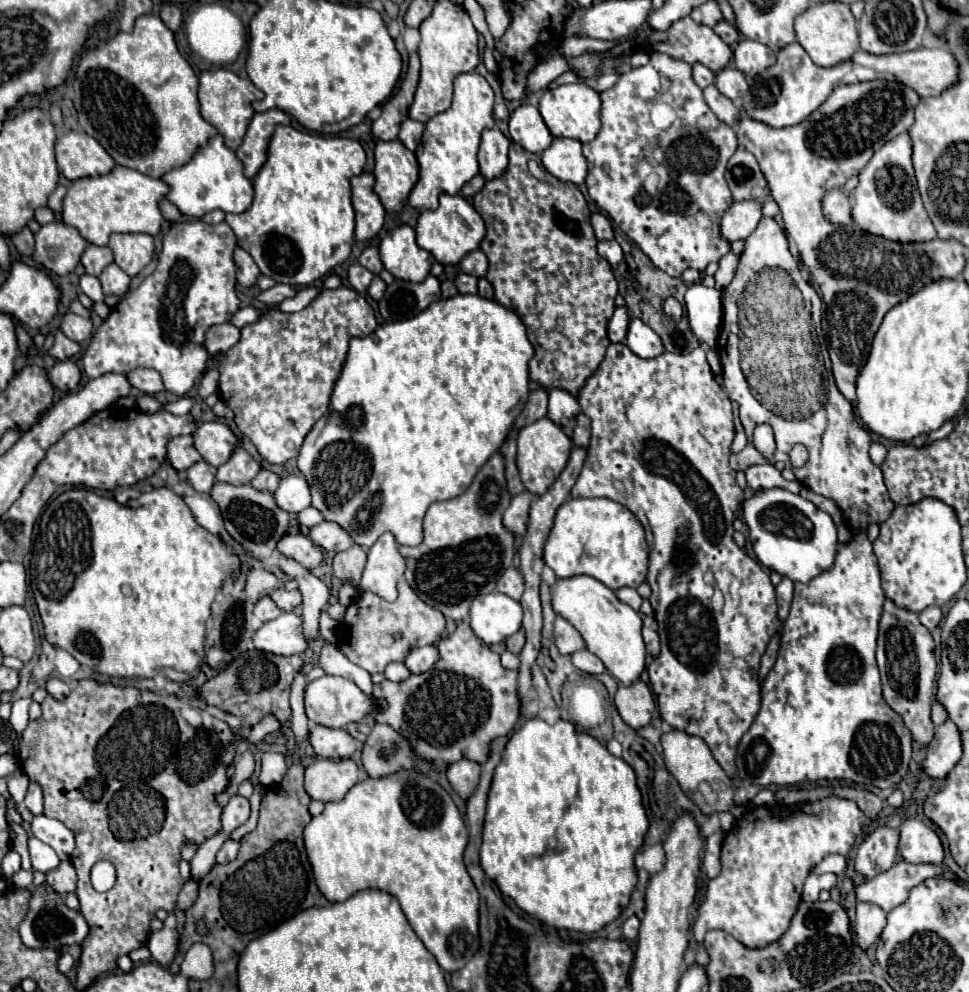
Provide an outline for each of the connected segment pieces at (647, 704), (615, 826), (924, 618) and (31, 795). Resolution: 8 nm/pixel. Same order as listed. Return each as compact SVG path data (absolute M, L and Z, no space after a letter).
M635 682L631 686L619 686L615 694L615 706L627 726L639 730L651 722L651 712L655 710L655 700L645 682Z
M535 716L535 718L527 718L517 730L513 730L513 734L507 738L501 762L497 764L493 772L493 782L491 782L489 798L487 798L485 826L483 826L483 844L479 850L481 868L485 870L486 877L499 886L503 894L511 896L517 902L521 910L545 922L547 926L575 930L575 932L597 932L605 924L613 922L621 914L621 910L629 904L629 896L637 884L637 870L633 864L633 856L637 848L643 844L647 828L649 828L649 822L641 802L641 792L637 788L635 770L625 760L609 754L609 750L601 742L597 742L593 736L577 732L571 722L557 720L555 724L547 724L545 720Z
M933 606L933 608L925 608L925 612L919 614L919 620L921 620L921 624L923 624L929 632L933 632L935 626L939 624L941 616L943 616L943 610L937 608L937 606Z
M29 782L29 788L27 788L27 796L25 796L25 802L23 802L33 814L41 814L43 812L43 790L37 782Z

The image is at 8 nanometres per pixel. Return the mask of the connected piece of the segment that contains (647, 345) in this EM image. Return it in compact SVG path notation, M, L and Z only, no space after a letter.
M633 318L629 324L629 334L627 334L627 346L631 348L633 354L637 354L639 358L657 358L665 352L663 342L659 338L657 332L653 332L647 324L643 324L641 320Z

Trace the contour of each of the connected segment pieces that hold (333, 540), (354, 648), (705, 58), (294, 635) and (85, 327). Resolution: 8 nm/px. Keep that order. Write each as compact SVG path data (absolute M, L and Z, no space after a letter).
M321 522L321 524L313 526L307 536L313 540L313 544L321 546L323 550L333 550L333 552L347 550L355 544L353 538L349 536L349 532L345 532L345 528L341 528L339 524L333 524L333 522Z
M401 580L397 588L399 596L395 602L387 602L369 590L361 590L341 622L339 650L369 674L383 672L389 662L403 662L413 646L435 644L445 630L443 614L427 606L405 580Z
M689 16L673 22L663 32L659 32L659 30L657 32L651 32L647 38L643 38L643 44L641 46L645 50L649 50L649 52L663 52L663 54L667 54L667 56L671 56L675 60L683 60L683 62L687 62L691 66L693 64L703 64L703 66L707 66L713 72L719 72L725 66L729 66L731 54L733 54L731 48L709 26L699 26Z
M283 612L265 622L255 632L253 642L257 650L281 656L301 654L307 650L307 640L301 636L301 618L295 612Z
M67 312L63 316L63 322L61 322L61 330L65 332L67 338L75 340L75 342L89 342L91 336L93 336L93 324L89 318L81 318L73 312Z

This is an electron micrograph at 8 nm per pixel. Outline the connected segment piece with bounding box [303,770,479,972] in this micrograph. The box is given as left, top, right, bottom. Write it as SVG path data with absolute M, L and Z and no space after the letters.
M419 770L365 778L343 800L327 802L325 810L305 826L303 840L315 884L329 902L343 902L365 888L385 890L399 900L407 922L445 972L461 970L473 958L479 948L479 892L463 864L467 828L449 792L435 780Z

